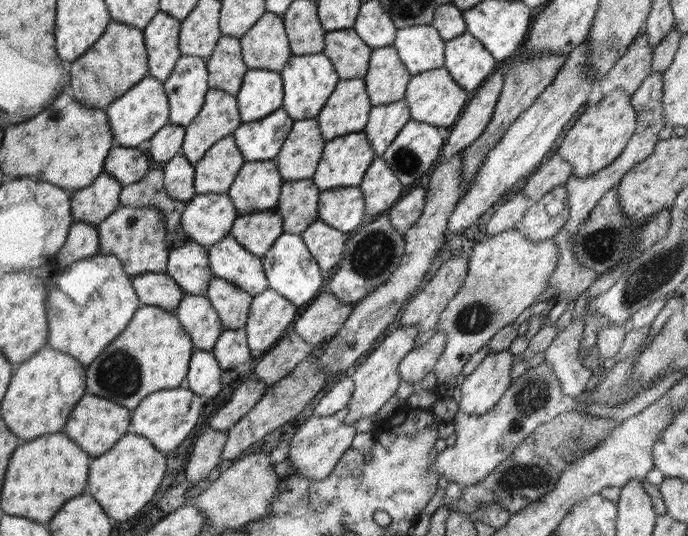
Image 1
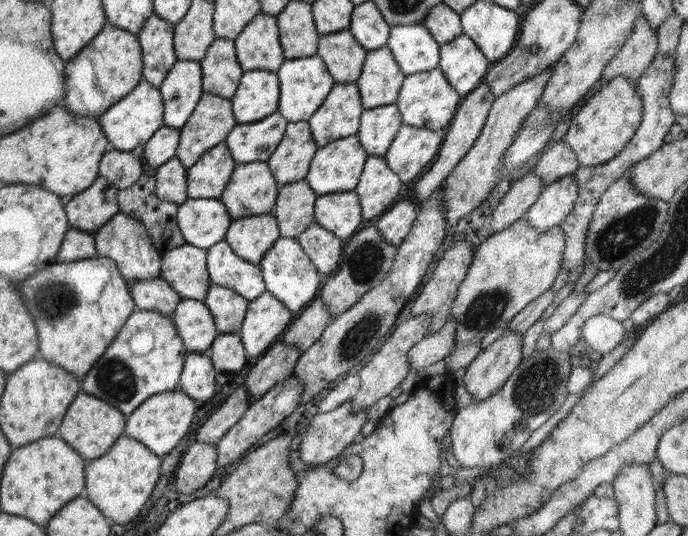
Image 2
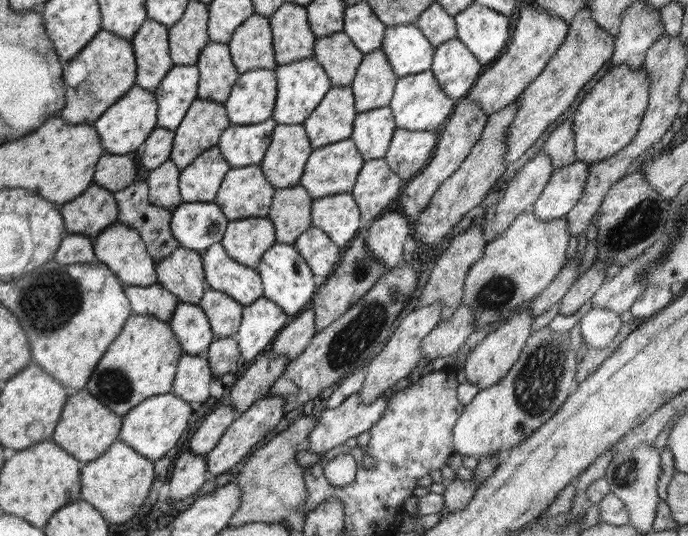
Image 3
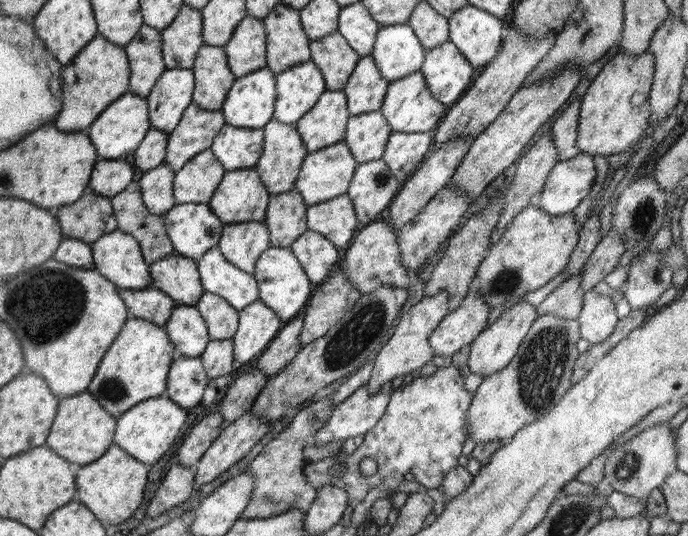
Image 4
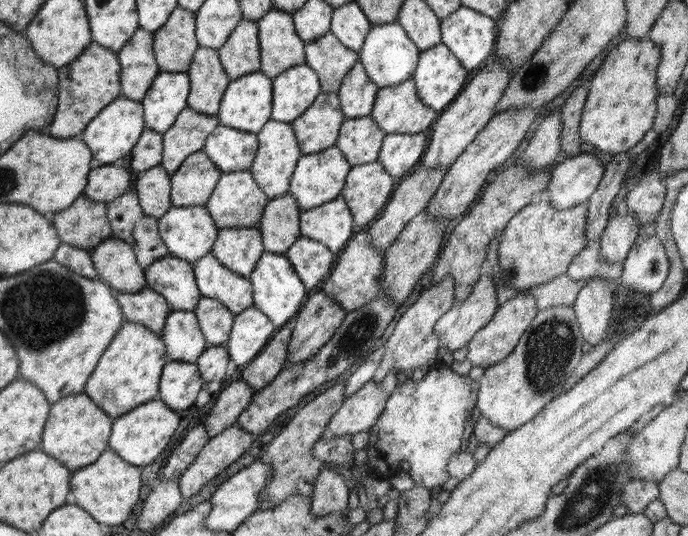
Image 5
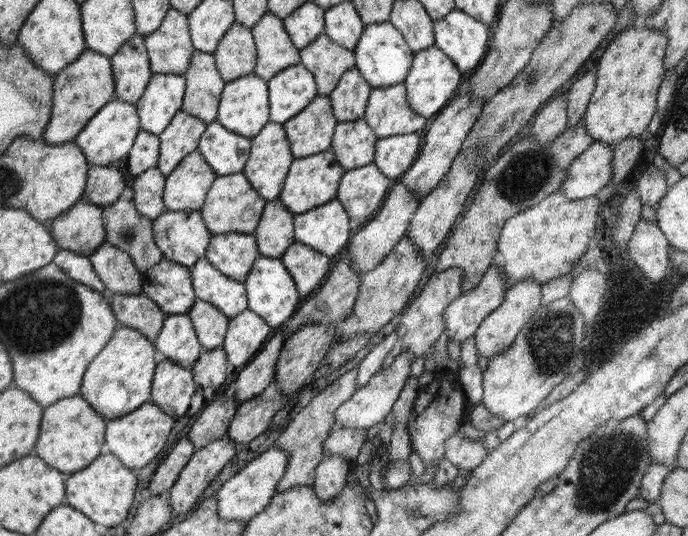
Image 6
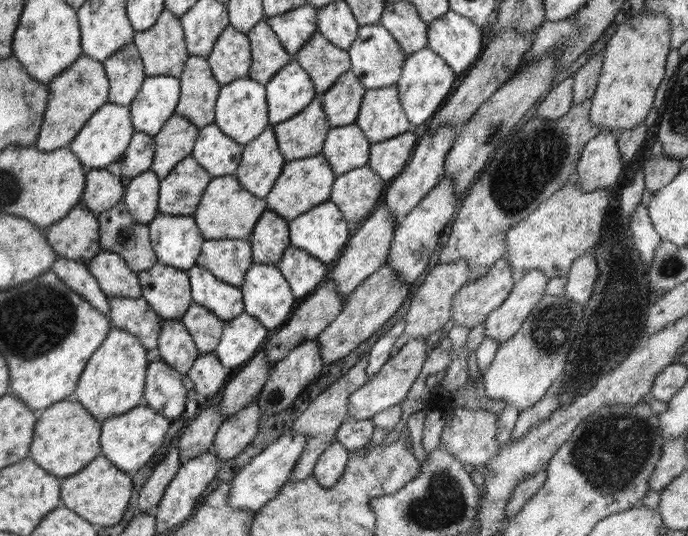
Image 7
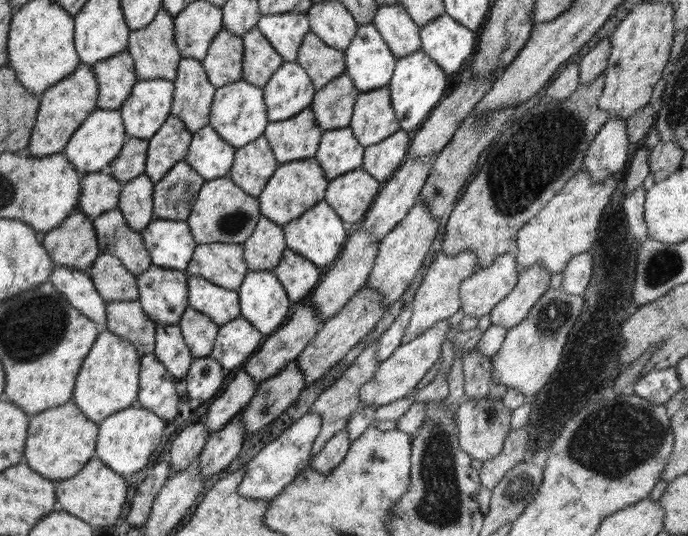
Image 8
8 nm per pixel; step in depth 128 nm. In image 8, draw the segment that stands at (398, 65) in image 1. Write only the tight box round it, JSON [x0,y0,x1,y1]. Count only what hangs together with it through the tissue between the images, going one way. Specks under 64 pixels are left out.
[310,72,359,131]

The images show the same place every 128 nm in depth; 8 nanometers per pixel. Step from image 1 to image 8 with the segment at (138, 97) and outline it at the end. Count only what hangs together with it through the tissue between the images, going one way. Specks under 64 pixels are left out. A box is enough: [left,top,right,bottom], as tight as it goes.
[62,109,128,174]

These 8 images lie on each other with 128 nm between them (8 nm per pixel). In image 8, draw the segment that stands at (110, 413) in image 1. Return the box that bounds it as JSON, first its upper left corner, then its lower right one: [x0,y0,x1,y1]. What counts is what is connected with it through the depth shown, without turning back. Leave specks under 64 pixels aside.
[24,400,98,481]

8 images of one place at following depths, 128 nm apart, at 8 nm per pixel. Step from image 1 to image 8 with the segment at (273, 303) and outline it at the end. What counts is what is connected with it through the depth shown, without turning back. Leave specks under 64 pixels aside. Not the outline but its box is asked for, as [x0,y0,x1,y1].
[209,317,265,372]

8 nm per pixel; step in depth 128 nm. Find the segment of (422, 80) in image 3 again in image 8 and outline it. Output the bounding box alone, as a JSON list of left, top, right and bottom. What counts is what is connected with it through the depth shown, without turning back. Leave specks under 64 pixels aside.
[349,86,400,147]

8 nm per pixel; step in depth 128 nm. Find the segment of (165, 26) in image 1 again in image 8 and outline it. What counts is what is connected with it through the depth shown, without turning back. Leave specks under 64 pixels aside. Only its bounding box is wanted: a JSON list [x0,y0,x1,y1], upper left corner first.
[91,51,136,110]

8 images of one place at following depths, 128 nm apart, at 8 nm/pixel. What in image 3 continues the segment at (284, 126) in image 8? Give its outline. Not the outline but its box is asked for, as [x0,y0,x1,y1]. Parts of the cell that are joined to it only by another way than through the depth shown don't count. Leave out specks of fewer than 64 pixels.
[303,85,357,148]

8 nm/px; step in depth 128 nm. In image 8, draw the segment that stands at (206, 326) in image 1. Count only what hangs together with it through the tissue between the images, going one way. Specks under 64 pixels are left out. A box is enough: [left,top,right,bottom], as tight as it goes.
[153,324,194,380]

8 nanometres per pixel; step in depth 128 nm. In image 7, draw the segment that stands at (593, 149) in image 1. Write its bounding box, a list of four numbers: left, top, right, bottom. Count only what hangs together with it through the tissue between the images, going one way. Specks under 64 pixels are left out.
[589,12,671,134]

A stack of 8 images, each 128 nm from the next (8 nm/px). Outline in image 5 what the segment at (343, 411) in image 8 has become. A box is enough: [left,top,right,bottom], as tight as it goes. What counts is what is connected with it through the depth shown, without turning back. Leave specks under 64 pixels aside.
[258,377,346,509]

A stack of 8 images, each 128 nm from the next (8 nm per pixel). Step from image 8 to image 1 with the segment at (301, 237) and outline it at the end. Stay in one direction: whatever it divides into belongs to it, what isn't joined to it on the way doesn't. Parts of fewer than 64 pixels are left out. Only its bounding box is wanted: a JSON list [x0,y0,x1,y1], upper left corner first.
[317,187,365,234]

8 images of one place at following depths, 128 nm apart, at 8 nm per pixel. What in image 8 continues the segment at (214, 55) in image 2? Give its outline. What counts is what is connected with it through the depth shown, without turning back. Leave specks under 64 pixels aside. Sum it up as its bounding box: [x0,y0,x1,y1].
[171,57,217,133]

